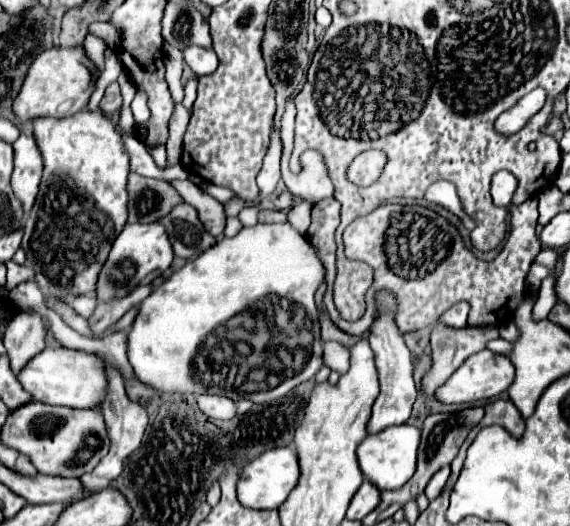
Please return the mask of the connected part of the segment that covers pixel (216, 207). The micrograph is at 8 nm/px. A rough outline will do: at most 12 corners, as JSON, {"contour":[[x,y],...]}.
{"contour":[[174,180],[178,194],[198,210],[206,232],[224,232],[224,206],[190,180]]}

